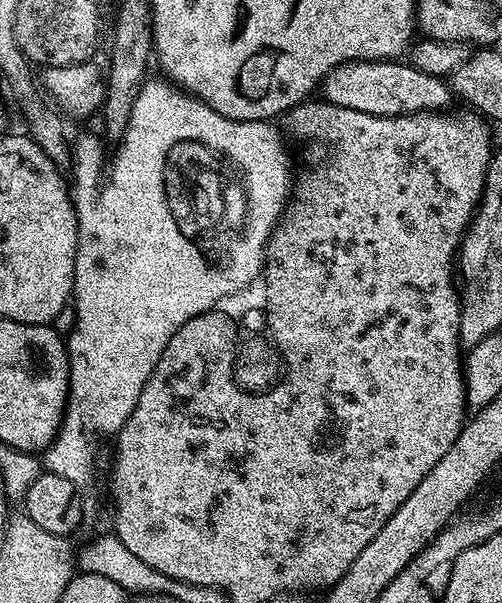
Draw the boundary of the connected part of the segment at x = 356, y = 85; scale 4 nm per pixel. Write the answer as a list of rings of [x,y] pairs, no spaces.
[[[353,60],[336,66],[322,79],[320,96],[327,104],[377,116],[436,112],[449,109],[452,101],[449,83],[443,77],[424,74],[424,70],[416,70],[408,62],[394,60]]]

